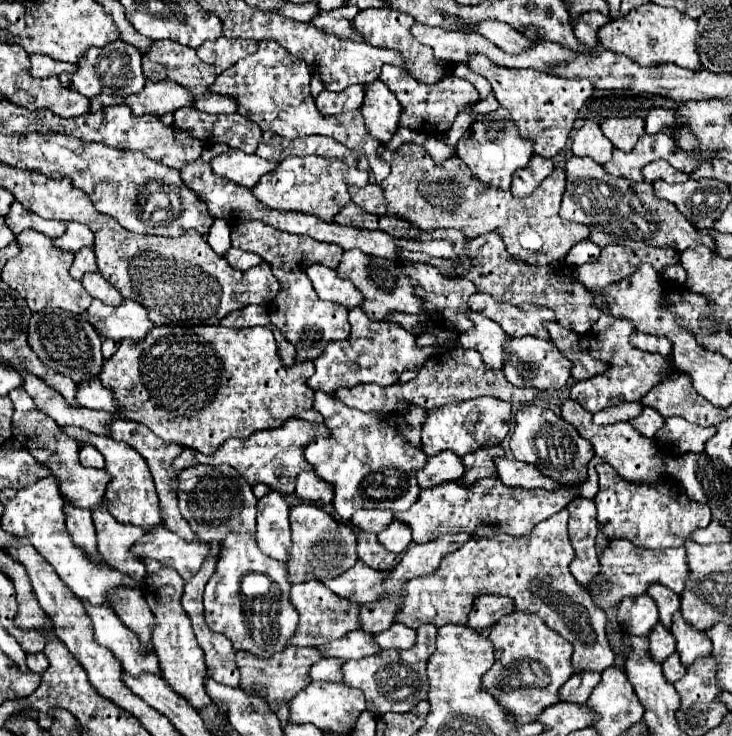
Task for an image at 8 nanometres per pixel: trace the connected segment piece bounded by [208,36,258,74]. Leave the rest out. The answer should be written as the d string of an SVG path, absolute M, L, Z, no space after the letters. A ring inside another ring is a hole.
M222 36L208 46L208 56L210 56L208 62L212 62L216 66L216 74L222 74L230 66L234 66L240 58L244 58L256 50L258 50L256 40L230 40L230 38Z

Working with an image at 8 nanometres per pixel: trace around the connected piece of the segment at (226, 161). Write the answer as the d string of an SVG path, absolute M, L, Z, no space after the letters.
M234 148L216 156L210 164L214 168L214 174L232 180L234 184L242 184L246 188L254 188L266 172L278 166L276 160L264 160L256 154L244 154L242 150Z

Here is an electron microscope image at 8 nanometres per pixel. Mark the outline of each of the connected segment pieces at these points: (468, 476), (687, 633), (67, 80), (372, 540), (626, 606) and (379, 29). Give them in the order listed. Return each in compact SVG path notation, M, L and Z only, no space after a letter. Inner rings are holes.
M490 446L490 448L478 448L472 454L466 454L462 458L466 466L466 474L456 480L460 486L472 486L476 480L482 478L496 478L496 468L494 468L494 456L502 456L504 450L500 446Z
M680 612L674 614L670 632L676 638L676 652L680 654L680 662L686 668L692 666L696 658L706 658L706 656L712 654L712 644L708 640L708 636L704 632L698 632L698 630L690 628L690 624L686 624L682 620Z
M116 40L110 42L102 48L90 48L90 52L86 52L86 56L82 56L82 60L78 64L82 64L82 68L74 74L62 74L60 80L62 84L66 84L66 88L80 92L86 98L94 98L98 94L114 94L114 96L132 96L142 92L144 84L146 84L146 76L142 72L142 56L138 50L130 48L130 44Z
M364 532L358 534L358 556L364 564L368 564L370 568L376 568L376 570L390 570L396 562L396 554L382 548L382 544L378 544L376 536L370 536Z
M642 594L634 600L622 600L616 618L618 624L626 628L626 634L646 636L646 632L650 632L650 628L658 622L658 610L654 600L648 594Z
M368 8L366 12L360 12L358 18L354 20L354 28L366 38L368 44L372 46L378 46L378 48L390 48L390 50L396 50L402 58L404 58L404 68L406 72L416 78L418 82L424 82L424 84L436 84L438 80L442 80L444 76L450 76L452 74L452 68L454 64L450 62L444 62L444 60L436 60L434 54L430 52L428 46L420 44L414 36L412 36L412 24L416 20L404 12L398 12L398 10L390 10L390 8Z

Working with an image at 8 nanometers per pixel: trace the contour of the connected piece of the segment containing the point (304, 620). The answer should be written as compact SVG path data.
M318 580L292 584L290 604L300 614L296 632L288 640L288 644L292 644L292 646L320 646L320 644L328 644L328 642L336 640L336 638L344 636L346 632L358 628L358 604L334 596L334 592L330 592Z

